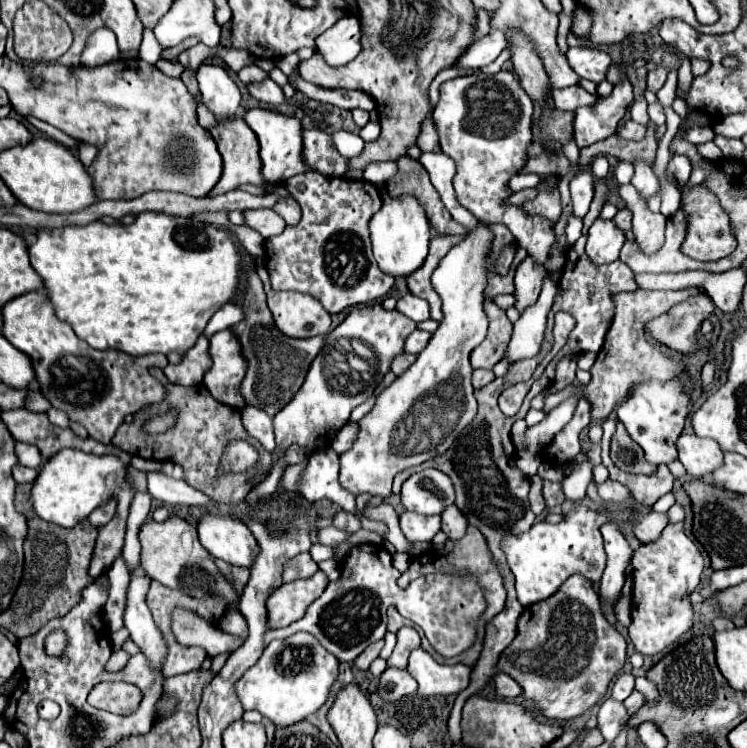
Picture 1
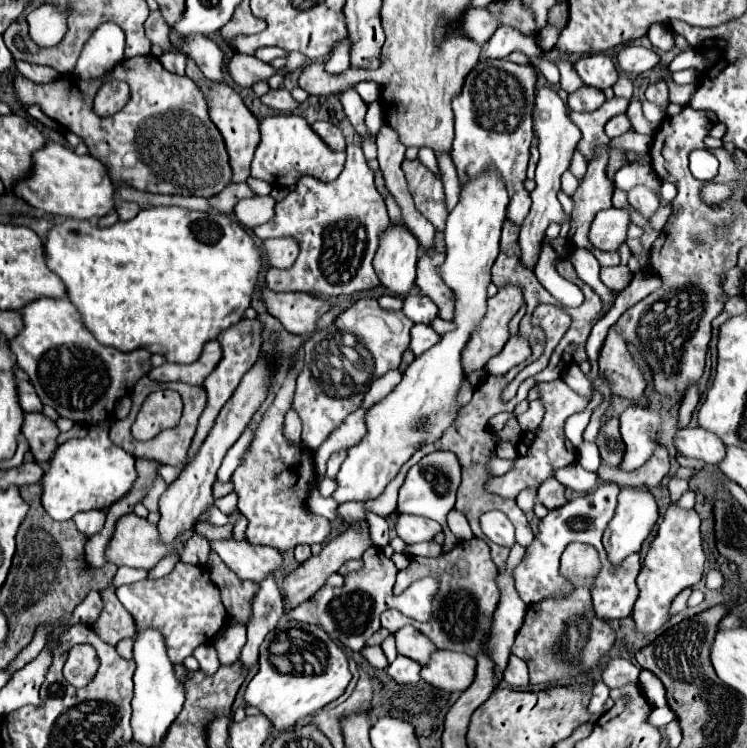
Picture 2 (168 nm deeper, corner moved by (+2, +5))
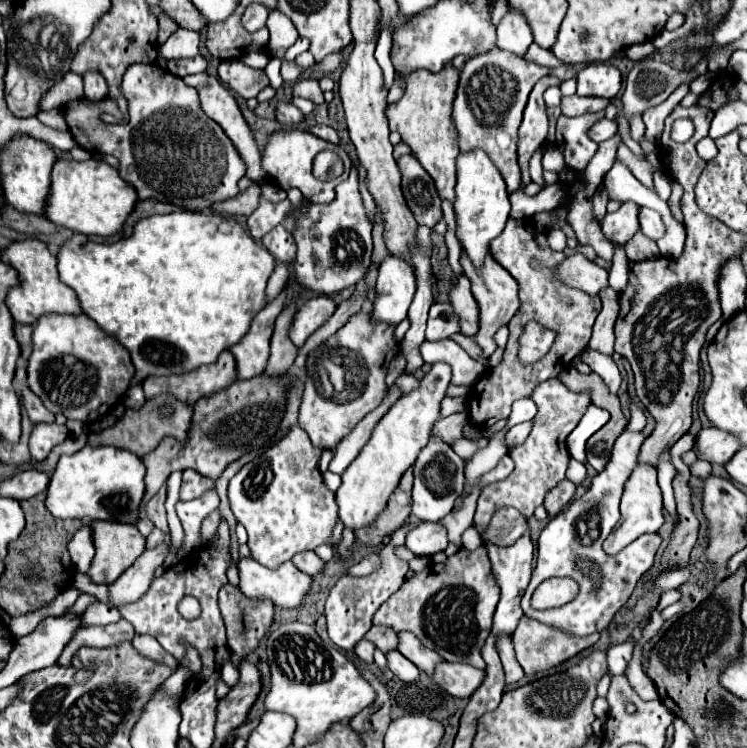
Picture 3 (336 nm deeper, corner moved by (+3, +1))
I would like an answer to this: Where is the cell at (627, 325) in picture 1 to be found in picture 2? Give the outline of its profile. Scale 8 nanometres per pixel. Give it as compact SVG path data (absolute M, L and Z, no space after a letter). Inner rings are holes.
M610 327L608 337L600 349L600 373L604 373L612 381L612 391L620 393L622 397L630 401L640 401L644 395L646 381L628 353L626 341L620 339L620 333L616 327Z

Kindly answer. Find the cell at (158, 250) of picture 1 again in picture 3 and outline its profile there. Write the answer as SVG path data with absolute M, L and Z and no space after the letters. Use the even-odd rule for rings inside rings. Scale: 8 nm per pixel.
M175 211L169 215L151 215L135 223L131 237L119 239L115 243L93 243L87 239L87 235L73 233L63 247L57 253L57 269L59 277L65 285L69 285L79 299L79 305L85 315L89 315L107 335L111 335L117 343L121 343L133 359L133 365L137 369L137 379L145 379L149 375L179 375L189 373L201 365L209 365L217 361L217 355L225 351L227 347L235 345L249 329L251 319L263 309L265 305L265 285L269 275L275 269L275 259L267 249L263 249L257 241L251 239L251 235L231 217L223 215L207 215L207 213L195 213L195 211Z

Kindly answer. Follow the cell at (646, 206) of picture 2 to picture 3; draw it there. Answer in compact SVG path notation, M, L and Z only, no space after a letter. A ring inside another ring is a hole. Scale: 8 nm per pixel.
M639 207L639 223L641 223L641 231L655 241L665 233L661 215L657 211L647 209L647 207Z

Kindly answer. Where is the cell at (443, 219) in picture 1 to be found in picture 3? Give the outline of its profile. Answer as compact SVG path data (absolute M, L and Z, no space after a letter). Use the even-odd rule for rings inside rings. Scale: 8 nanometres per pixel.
M413 155L399 157L397 165L403 175L401 189L411 213L415 215L419 225L427 225L433 229L443 217L443 213L441 199L435 189L435 183L431 181L431 175L421 167L421 163Z

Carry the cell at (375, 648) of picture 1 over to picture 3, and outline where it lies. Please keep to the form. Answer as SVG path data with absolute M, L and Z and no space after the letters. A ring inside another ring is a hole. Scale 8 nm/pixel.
M371 627L365 639L373 641L373 645L383 653L389 653L391 649L397 647L397 633L387 627Z

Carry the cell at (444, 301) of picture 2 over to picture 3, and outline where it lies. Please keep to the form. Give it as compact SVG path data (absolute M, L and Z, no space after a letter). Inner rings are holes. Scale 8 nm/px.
M459 275L459 279L451 285L449 289L449 303L455 309L459 317L459 327L463 335L473 335L477 331L477 321L479 321L479 309L477 303L471 295L471 283L465 275Z

